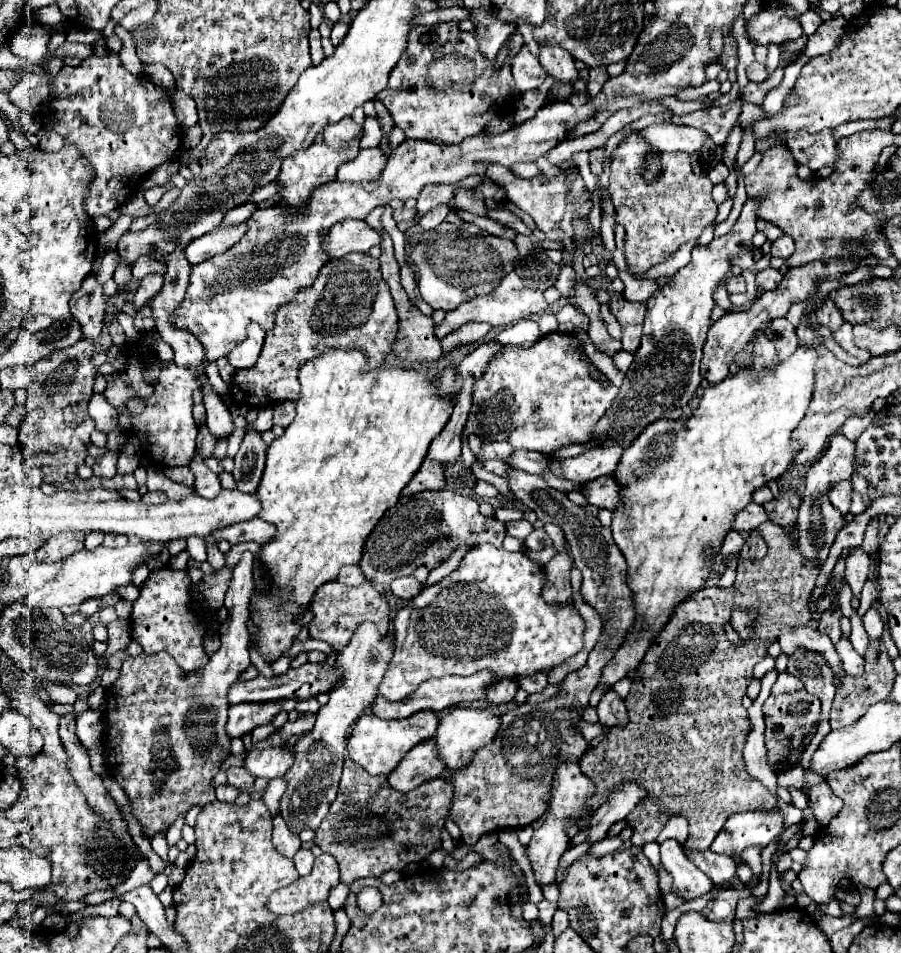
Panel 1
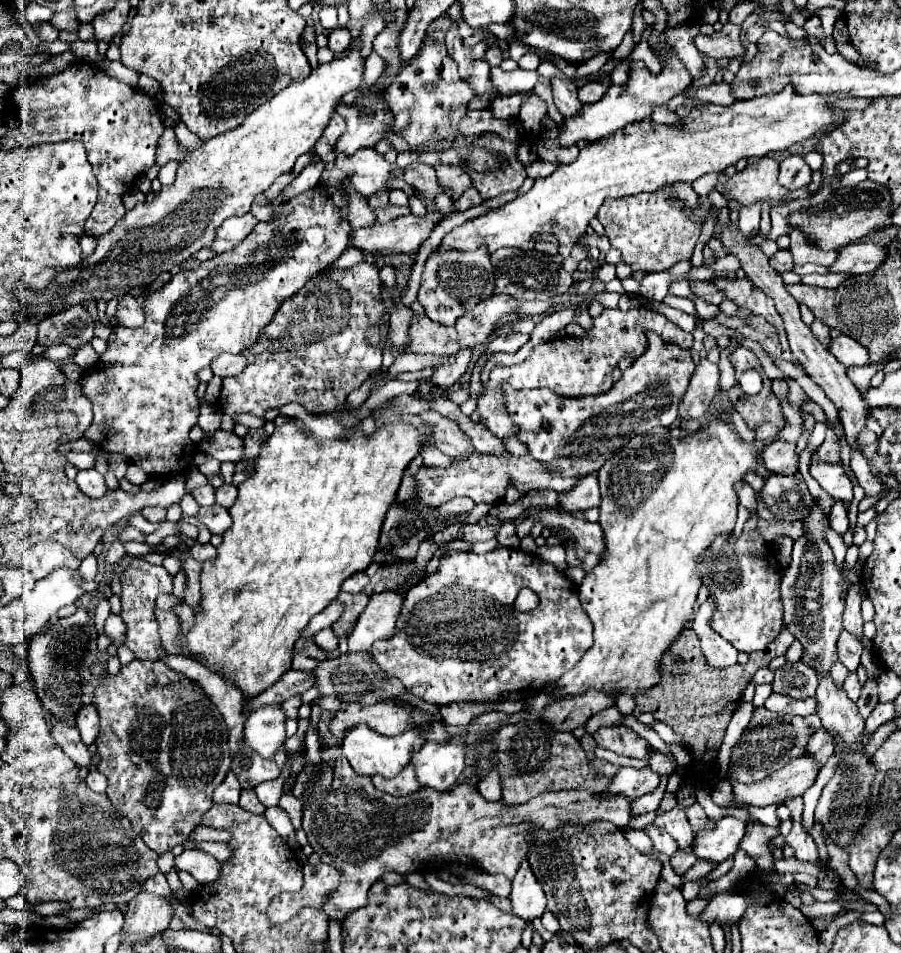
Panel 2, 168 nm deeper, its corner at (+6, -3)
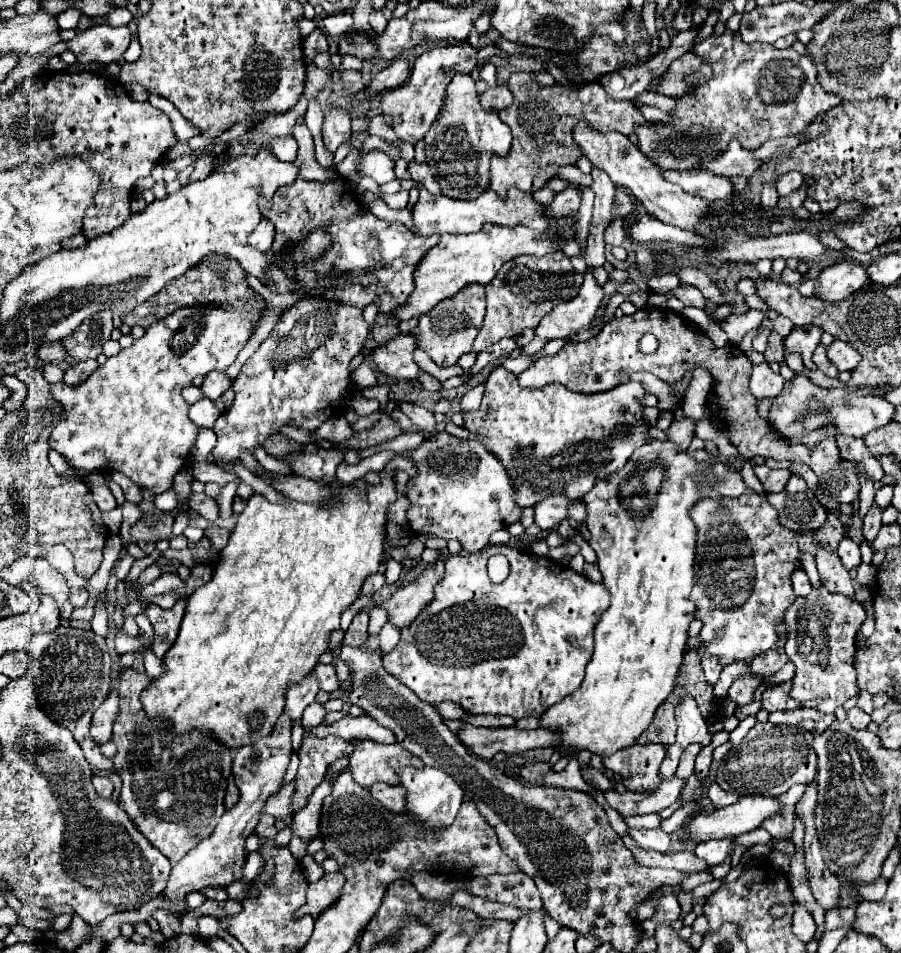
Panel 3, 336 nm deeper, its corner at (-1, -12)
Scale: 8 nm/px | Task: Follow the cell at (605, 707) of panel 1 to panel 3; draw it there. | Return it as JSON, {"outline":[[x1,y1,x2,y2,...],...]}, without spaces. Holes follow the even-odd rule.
{"outline":[[634,744,604,758,604,766,618,774,626,790,656,790,660,786,660,764,666,756,662,744]]}

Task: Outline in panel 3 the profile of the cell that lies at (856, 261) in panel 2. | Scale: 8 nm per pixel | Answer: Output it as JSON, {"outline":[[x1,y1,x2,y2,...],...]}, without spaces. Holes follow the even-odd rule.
{"outline":[[838,262,834,266,824,268,818,274,818,286,814,290,814,296,828,302,840,302,848,298,852,292,860,290,866,284,866,280,868,276,864,274,862,266,852,262]]}

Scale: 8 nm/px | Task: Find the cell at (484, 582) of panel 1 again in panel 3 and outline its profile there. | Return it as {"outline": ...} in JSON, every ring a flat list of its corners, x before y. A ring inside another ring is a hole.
{"outline":[[490,546,490,548,484,548,482,552,476,552,476,554,448,556,446,558,446,576,440,582,440,586,436,588,434,600,418,614,418,618,408,628,402,630,402,638,400,638,398,646,392,652,382,656,384,668,388,670,388,674,398,678,404,686,408,686,422,702,428,702,428,704,454,702,454,704,460,704,468,714,498,714,498,716,512,716,516,720,526,718,526,716,540,718,546,708,554,706,556,702,564,700,568,694,572,694,574,690,580,688,580,684,584,680,586,664,590,662,592,652,594,652,592,630,594,630,594,624,598,622,600,614,608,608,608,602,610,602,610,598,608,598,608,590,606,590,604,584,590,582,586,576,574,572,572,568,560,566,558,562,554,562,550,558,532,556,532,554,520,552,520,550,510,548,510,546],[494,554,504,554,508,558,508,562,510,562,510,576,504,582,500,582,500,584,490,582,488,572,486,572,486,562]]}

